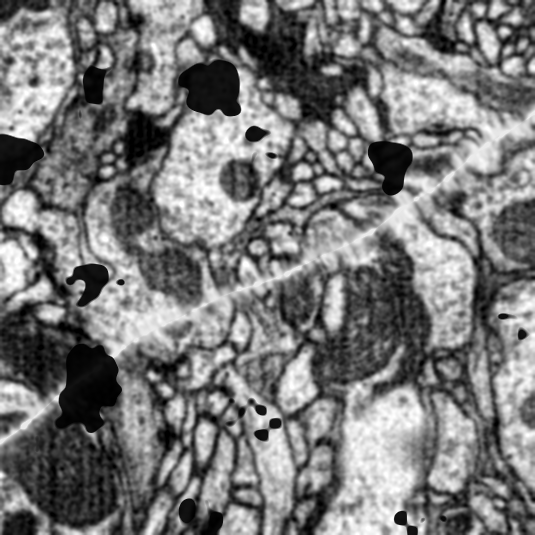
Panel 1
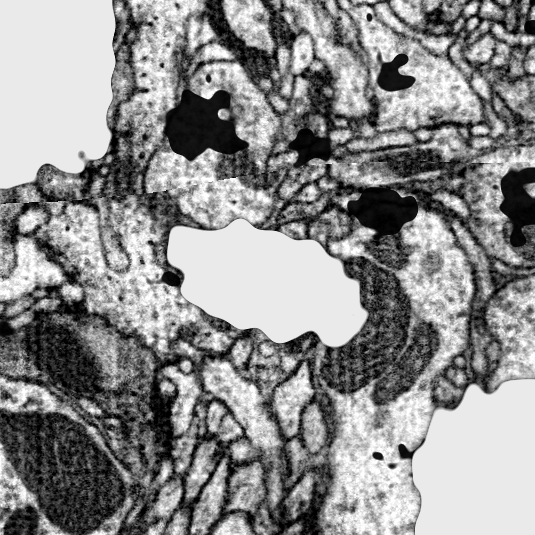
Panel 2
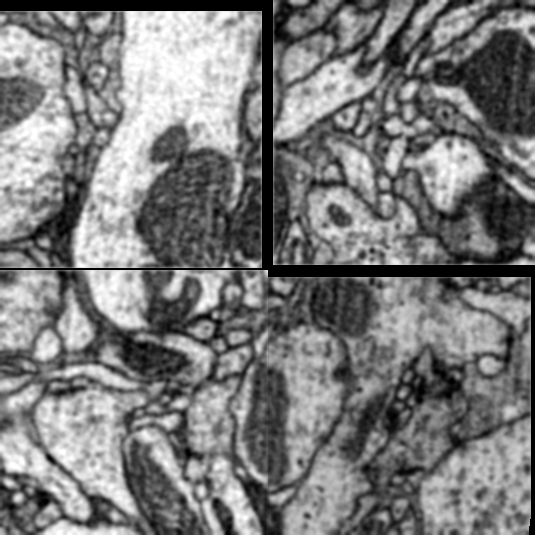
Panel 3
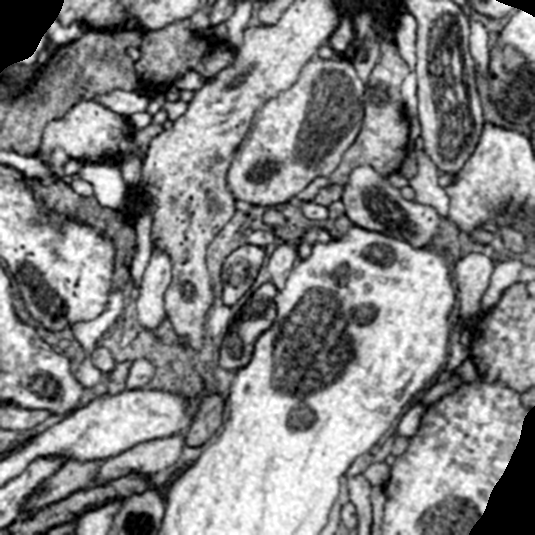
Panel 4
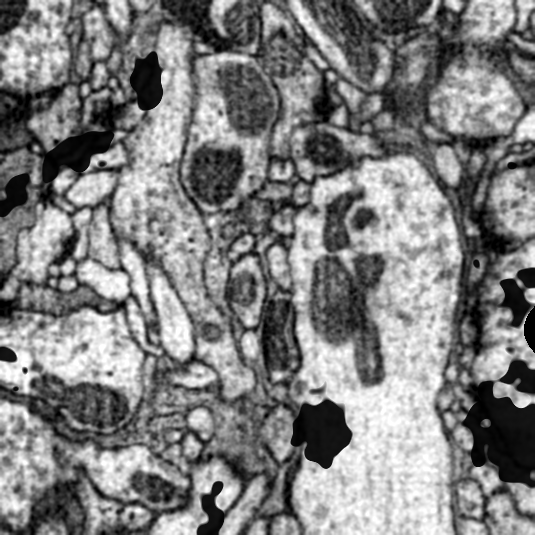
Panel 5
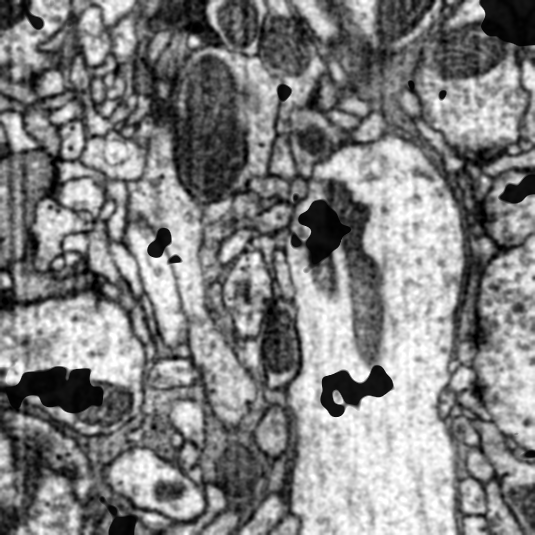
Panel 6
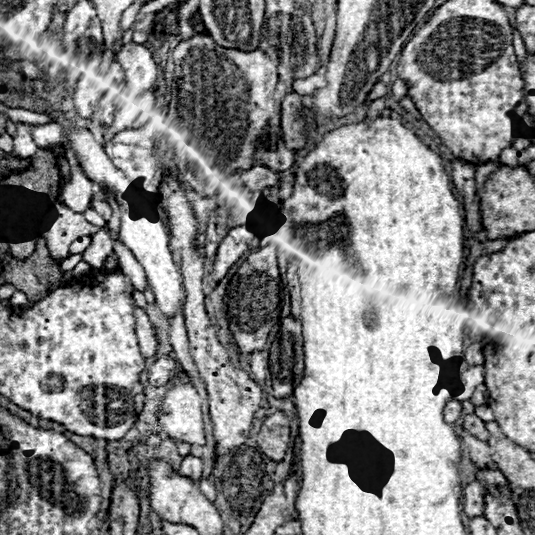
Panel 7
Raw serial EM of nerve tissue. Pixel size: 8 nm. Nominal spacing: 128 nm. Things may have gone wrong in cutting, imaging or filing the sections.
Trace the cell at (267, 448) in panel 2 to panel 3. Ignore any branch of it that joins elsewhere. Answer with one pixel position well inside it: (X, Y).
(359, 172)

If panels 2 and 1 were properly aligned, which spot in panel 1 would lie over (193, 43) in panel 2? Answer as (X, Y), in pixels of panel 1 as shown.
(198, 46)

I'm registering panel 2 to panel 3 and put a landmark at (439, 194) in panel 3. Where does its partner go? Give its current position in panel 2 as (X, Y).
(124, 360)

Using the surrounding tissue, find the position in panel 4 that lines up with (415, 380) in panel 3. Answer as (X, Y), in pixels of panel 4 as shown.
(164, 115)

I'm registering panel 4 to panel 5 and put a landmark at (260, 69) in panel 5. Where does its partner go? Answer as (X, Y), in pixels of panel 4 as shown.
(360, 91)

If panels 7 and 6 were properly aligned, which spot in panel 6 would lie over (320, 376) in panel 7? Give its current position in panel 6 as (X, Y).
(314, 373)

